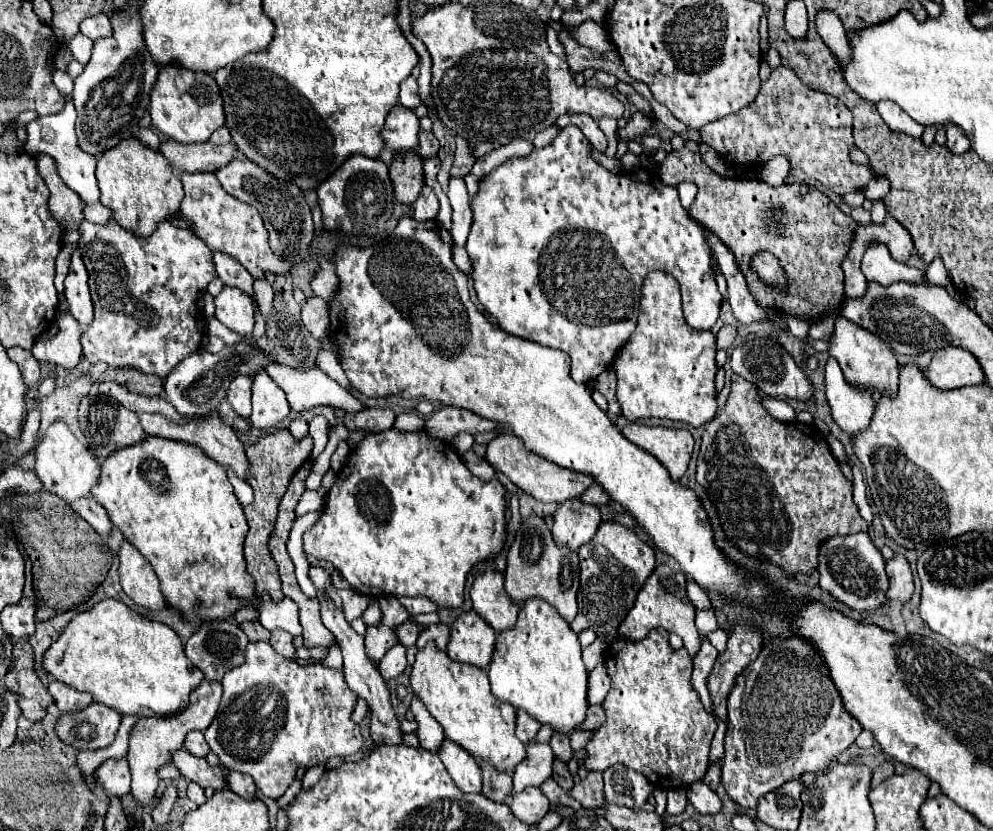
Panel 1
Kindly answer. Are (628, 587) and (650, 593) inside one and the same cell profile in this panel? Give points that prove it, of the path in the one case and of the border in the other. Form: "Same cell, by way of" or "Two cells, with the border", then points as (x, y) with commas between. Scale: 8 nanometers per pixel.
Two cells, with the border (619, 636), (617, 630), (620, 623), (622, 623), (628, 611), (634, 606), (638, 591), (642, 589), (646, 579), (650, 578), (657, 562)

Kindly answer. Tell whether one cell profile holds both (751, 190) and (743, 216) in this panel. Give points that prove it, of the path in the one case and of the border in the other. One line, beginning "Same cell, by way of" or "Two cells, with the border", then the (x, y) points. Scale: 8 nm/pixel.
Same cell, by way of (747, 202)

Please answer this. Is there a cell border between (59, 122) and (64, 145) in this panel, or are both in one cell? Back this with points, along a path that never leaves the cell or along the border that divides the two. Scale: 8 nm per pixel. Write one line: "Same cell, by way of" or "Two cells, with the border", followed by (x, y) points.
Same cell, by way of (64, 134)

